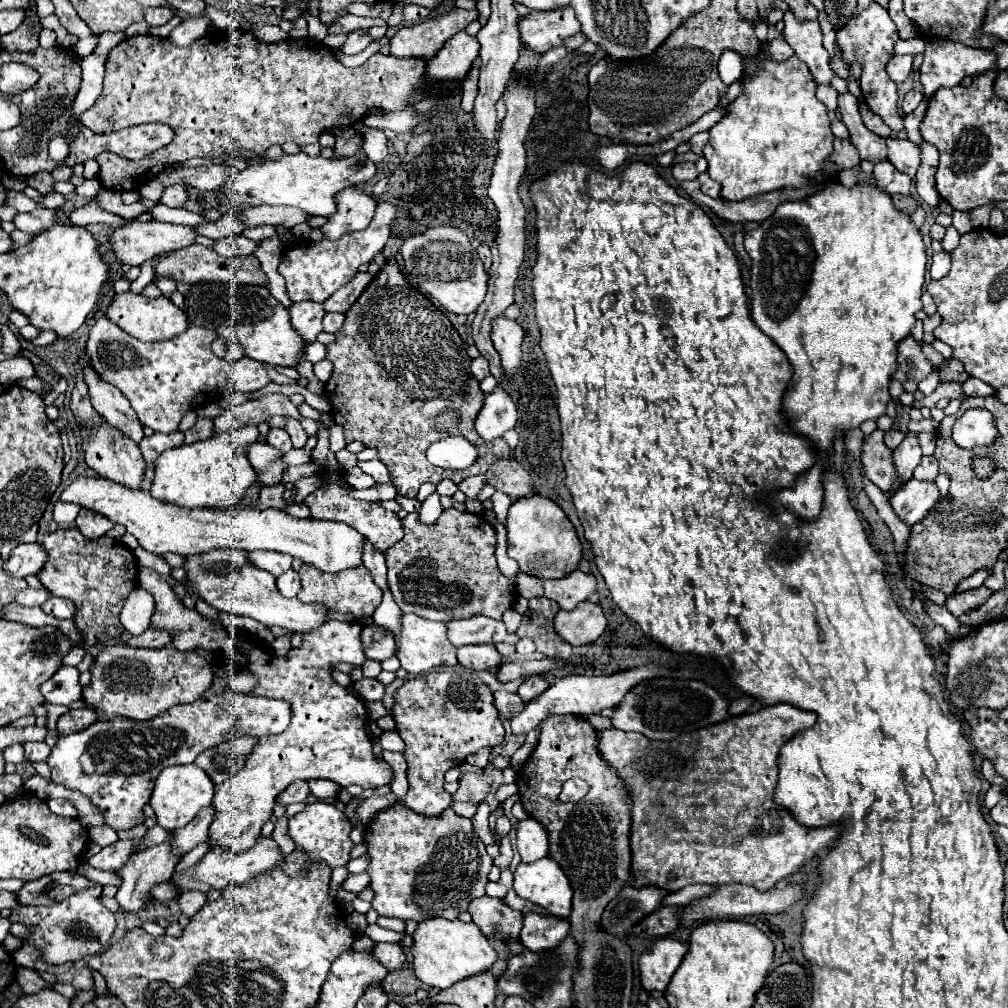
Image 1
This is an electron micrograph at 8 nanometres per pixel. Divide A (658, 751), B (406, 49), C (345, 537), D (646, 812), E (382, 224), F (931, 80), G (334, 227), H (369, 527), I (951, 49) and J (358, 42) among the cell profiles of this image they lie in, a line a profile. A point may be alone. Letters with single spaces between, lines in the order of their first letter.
A D
B
C
E
F I
G
H
J

